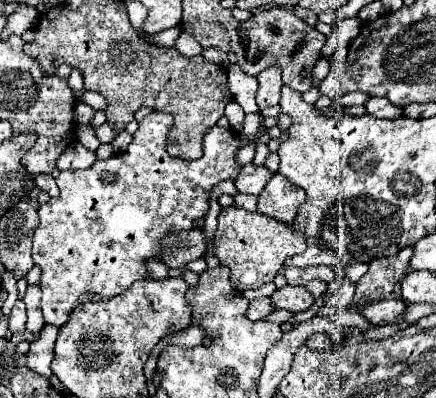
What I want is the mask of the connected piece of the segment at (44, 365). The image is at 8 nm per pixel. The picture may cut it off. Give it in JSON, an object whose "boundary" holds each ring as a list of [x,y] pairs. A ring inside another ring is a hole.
{"boundary":[[[46,326],[38,334],[38,338],[30,344],[30,350],[26,354],[28,368],[34,370],[34,372],[38,372],[44,378],[50,378],[52,376],[50,364],[52,364],[52,358],[54,358],[56,336],[58,336],[58,328],[56,326]]]}

